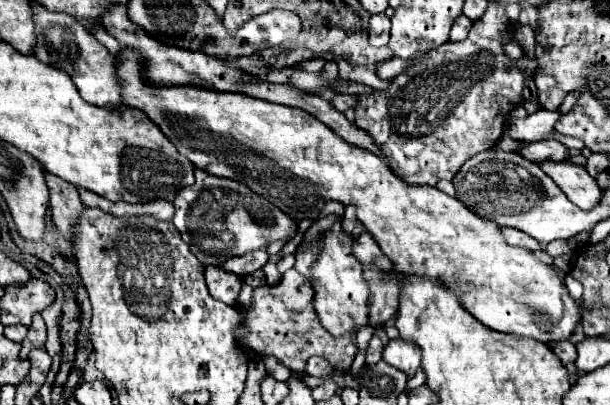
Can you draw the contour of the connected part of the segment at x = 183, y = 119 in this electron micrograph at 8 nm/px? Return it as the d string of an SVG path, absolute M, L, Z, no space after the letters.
M123 49L119 55L117 55L117 75L119 79L123 81L123 99L129 107L135 107L135 109L141 109L145 111L155 123L157 127L169 137L169 141L177 147L177 151L187 157L197 169L209 173L209 175L217 175L217 177L229 177L229 179L235 179L243 185L247 185L251 191L255 191L257 195L263 195L267 199L271 199L271 203L275 203L275 207L283 209L289 217L301 221L301 219L315 219L315 211L319 211L325 201L341 201L343 205L349 205L353 203L357 207L357 219L367 227L367 231L375 237L375 241L379 243L379 247L383 249L383 253L393 261L393 267L403 273L403 275L423 275L423 277L443 277L443 281L449 283L449 287L453 291L459 291L458 297L461 297L463 305L467 307L467 311L471 311L483 325L499 331L499 333L511 333L511 335L519 335L519 337L533 337L537 341L561 341L561 339L569 339L575 331L575 327L581 323L583 319L583 305L577 303L567 287L565 287L565 281L563 281L563 271L557 269L555 265L547 265L545 259L533 251L527 251L527 249L521 249L521 247L511 247L501 229L489 221L489 219L481 219L477 217L473 211L469 211L459 199L455 197L449 197L445 195L443 191L439 191L437 187L423 187L423 185L407 185L403 179L399 179L385 163L383 157L377 157L373 155L371 151L367 149L359 149L351 143L347 143L345 139L341 139L339 135L335 135L335 131L331 131L331 127L327 127L325 123L321 123L319 119L315 119L313 115L309 115L307 111L301 111L301 109L295 109L295 107L287 107L287 105L275 105L275 103L267 103L263 99L255 99L255 97L249 97L249 95L239 95L239 93L217 93L217 91L209 91L209 89L201 89L201 87L147 87L143 83L143 67L139 67L139 55L135 55L135 51L127 51Z

